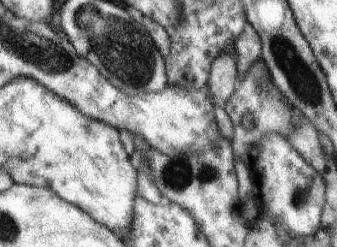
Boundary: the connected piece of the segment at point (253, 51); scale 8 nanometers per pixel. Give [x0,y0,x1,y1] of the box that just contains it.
[235,22,263,82]

